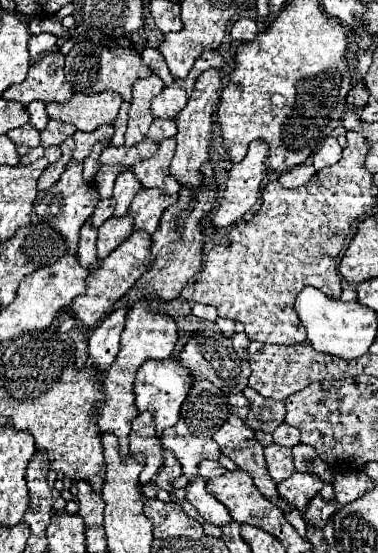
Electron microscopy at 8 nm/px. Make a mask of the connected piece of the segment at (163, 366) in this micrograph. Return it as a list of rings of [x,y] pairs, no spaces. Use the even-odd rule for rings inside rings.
[[[163,359],[163,361],[145,361],[135,379],[135,407],[139,413],[149,411],[155,421],[157,435],[161,437],[167,425],[175,425],[179,421],[179,409],[185,401],[189,387],[191,387],[191,371],[183,369],[177,359]]]

